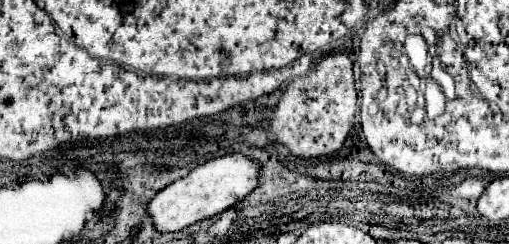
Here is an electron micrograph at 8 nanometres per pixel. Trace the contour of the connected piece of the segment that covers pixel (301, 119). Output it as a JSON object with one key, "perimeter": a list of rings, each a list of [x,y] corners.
{"perimeter":[[[342,53],[324,57],[304,77],[294,79],[282,93],[272,115],[272,133],[294,155],[302,159],[332,159],[346,141],[356,113],[356,85],[352,61]]]}

